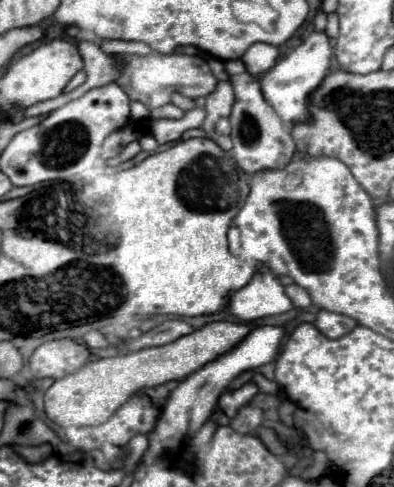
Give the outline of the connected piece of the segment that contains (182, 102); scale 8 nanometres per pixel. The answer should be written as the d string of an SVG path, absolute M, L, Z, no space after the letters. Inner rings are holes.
M174 92L174 94L172 94L172 104L174 104L174 106L178 106L178 108L182 108L184 112L186 112L186 110L196 108L196 100L194 100L194 98L186 98L186 96L178 94L178 92Z

